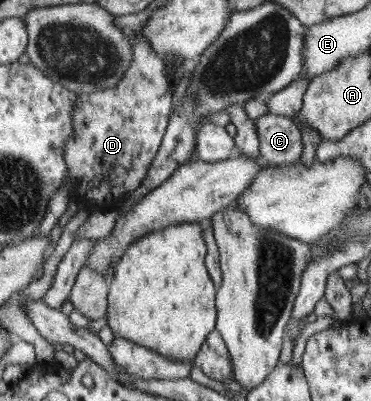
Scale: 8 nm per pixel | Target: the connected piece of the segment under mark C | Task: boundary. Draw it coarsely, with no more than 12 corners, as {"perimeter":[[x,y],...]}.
{"perimeter":[[267,113],[254,122],[268,166],[300,162],[293,118]]}

